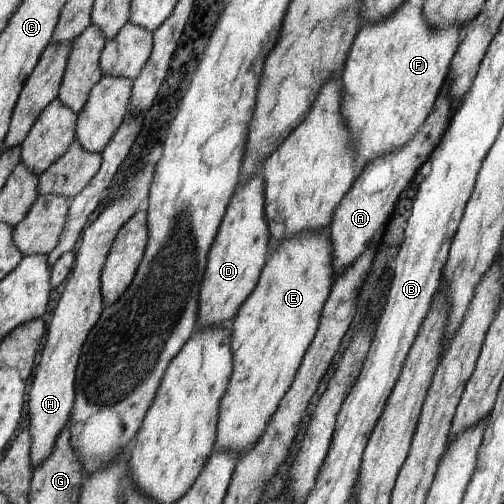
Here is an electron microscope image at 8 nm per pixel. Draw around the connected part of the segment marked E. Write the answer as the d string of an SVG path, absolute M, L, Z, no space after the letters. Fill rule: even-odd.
M327 230L320 231L307 231L306 233L300 233L296 237L291 239L284 239L277 246L276 249L271 249L267 256L266 264L262 269L259 281L257 282L256 288L252 291L252 294L241 304L239 311L237 312L236 319L232 324L231 331L231 342L230 352L232 352L233 367L232 374L229 376L226 390L224 391L223 397L220 399L219 417L217 424L217 435L215 444L219 446L222 451L232 451L238 454L238 458L242 454L246 454L264 434L267 429L268 421L272 418L272 415L276 412L276 409L280 406L280 401L284 398L284 395L288 392L288 389L294 382L298 367L315 337L319 320L321 317L321 310L323 309L324 303L328 298L329 292L331 291L333 282L335 281L333 268L331 267L331 246L329 245L329 236Z

